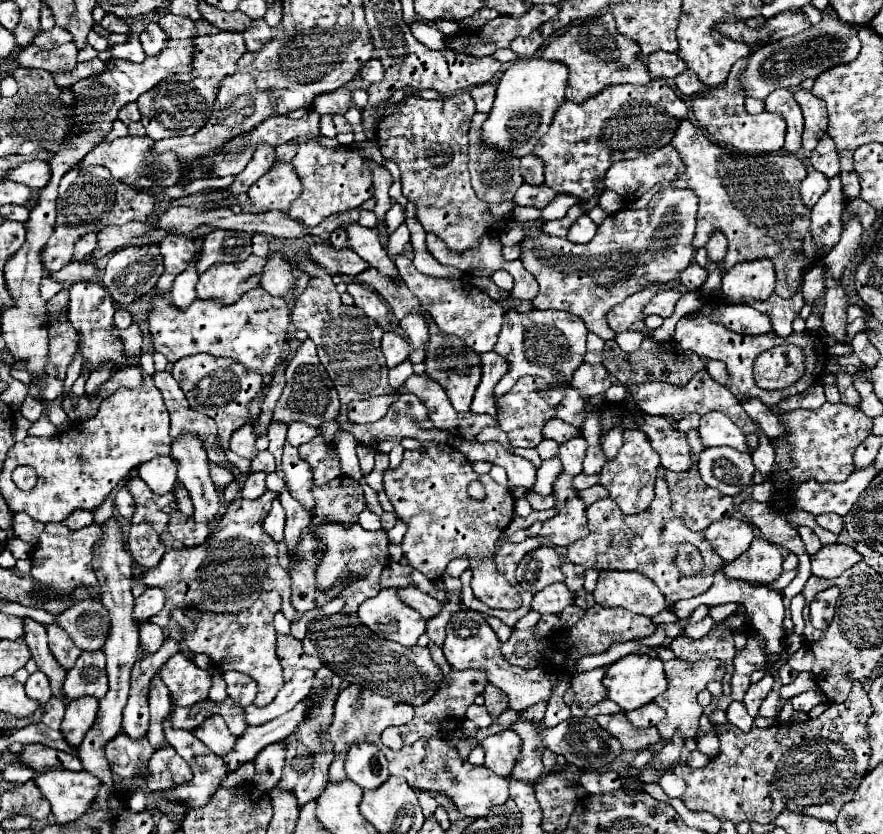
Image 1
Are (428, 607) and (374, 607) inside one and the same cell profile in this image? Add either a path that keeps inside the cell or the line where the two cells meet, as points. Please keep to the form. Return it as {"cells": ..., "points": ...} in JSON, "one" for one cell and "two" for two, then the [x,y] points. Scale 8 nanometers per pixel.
{"cells":"two","points":[[398,589],[401,600],[417,610],[426,621]]}

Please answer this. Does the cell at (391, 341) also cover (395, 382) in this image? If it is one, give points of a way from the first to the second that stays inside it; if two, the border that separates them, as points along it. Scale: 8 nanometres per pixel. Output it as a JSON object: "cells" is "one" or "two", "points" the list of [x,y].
{"cells":"two","points":[[389,370],[395,368],[395,366],[398,366],[399,364],[401,364],[401,362],[404,362],[408,359]]}

